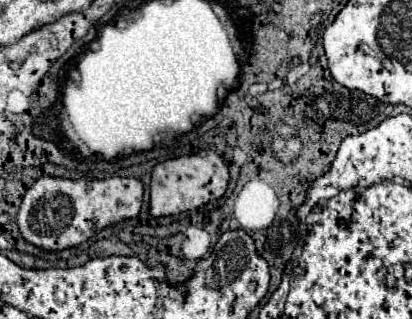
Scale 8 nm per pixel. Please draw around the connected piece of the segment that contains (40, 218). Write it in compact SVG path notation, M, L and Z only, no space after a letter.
M41 177L27 189L19 207L17 223L21 237L45 251L63 251L77 247L93 237L93 233L117 225L123 219L137 217L143 203L143 183L131 177L107 177L99 181L71 181Z

